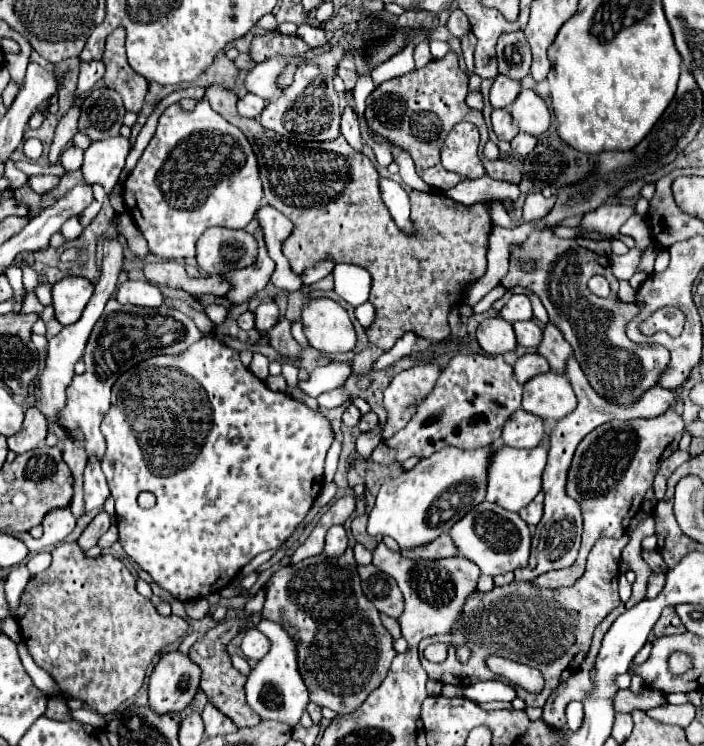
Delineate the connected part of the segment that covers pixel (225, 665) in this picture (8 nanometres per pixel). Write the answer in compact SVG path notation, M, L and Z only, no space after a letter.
M229 618L229 620L223 620L219 622L215 628L211 628L205 636L201 636L195 646L191 646L189 650L189 658L201 668L201 690L205 692L205 696L209 698L209 702L219 710L223 712L227 718L231 718L239 728L243 726L255 726L259 724L261 720L257 720L247 702L245 702L245 680L247 676L243 676L239 670L233 668L231 664L231 658L227 654L227 644L233 640L233 636L239 632L239 628L245 628L248 630L251 627L251 624L246 619L239 618Z

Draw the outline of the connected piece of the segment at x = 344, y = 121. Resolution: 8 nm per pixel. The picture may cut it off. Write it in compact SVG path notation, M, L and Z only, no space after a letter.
M345 106L345 110L343 110L343 116L341 116L341 134L345 136L345 140L347 140L357 152L361 152L363 142L361 142L359 120L357 120L357 114L351 110L351 106Z

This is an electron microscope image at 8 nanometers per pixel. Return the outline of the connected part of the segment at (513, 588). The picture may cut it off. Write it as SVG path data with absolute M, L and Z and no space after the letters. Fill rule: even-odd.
M627 534L617 540L599 538L587 558L585 574L573 586L557 590L539 590L531 582L513 580L511 584L497 586L487 594L471 594L471 598L463 606L463 618L451 634L431 636L419 644L419 656L425 672L433 680L441 680L443 684L457 684L461 688L483 680L501 680L499 676L491 674L483 662L487 654L501 654L505 658L535 666L543 672L545 688L541 694L527 694L525 690L517 690L517 696L523 698L527 706L545 706L549 694L561 682L563 672L579 670L579 664L589 652L593 630L597 628L597 624L601 624L603 618L621 604L617 594L619 554L627 542ZM435 642L443 642L449 646L447 660L441 664L431 664L423 658L425 646ZM455 644L467 644L471 648L471 658L467 664L461 664L455 658Z

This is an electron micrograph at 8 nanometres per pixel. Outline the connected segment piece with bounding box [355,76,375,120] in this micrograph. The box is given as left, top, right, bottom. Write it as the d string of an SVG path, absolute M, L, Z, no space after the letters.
M361 76L355 84L355 106L357 106L357 114L361 114L363 120L365 120L365 100L373 90L375 90L375 84L371 76Z

